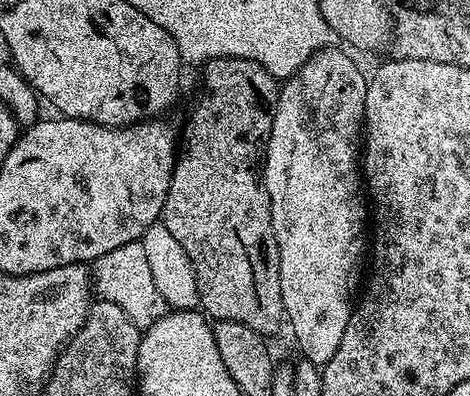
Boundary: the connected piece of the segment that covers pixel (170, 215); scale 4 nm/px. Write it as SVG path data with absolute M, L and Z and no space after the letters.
M210 58L203 63L204 87L200 90L200 103L196 106L196 111L188 118L188 127L182 130L182 149L176 159L176 167L170 180L170 192L166 192L166 204L162 215L162 225L170 228L170 236L182 244L182 249L186 251L186 256L190 256L190 264L194 268L194 276L198 284L198 296L203 313L209 319L216 322L237 322L246 324L246 328L254 328L254 332L271 336L280 330L280 325L285 325L284 305L282 304L282 284L280 283L280 261L278 260L278 244L272 231L272 217L270 216L270 200L264 187L264 179L261 174L264 151L270 132L272 131L272 114L264 111L264 102L260 98L268 97L275 99L278 94L277 79L272 74L262 68L254 60L242 60L241 58Z

